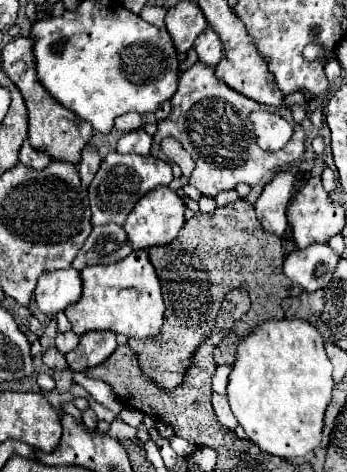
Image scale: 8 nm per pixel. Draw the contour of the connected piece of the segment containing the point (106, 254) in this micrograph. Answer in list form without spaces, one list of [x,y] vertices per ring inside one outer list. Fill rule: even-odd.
[[[104,224],[92,228],[90,238],[82,246],[82,252],[74,258],[74,268],[82,270],[90,264],[114,264],[124,260],[132,252],[132,246],[126,238],[126,232],[118,224]]]

